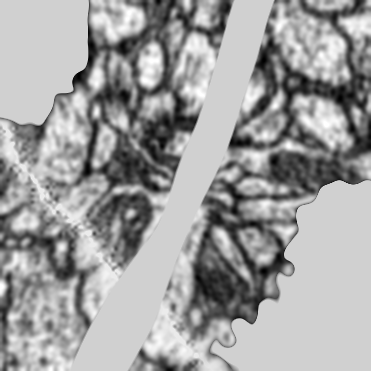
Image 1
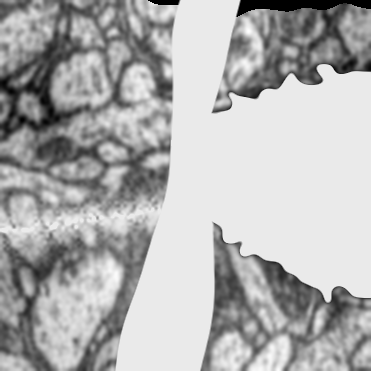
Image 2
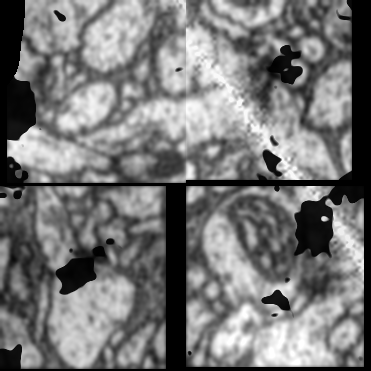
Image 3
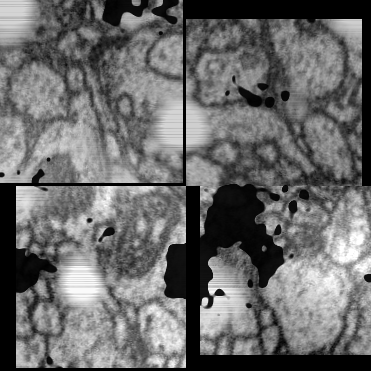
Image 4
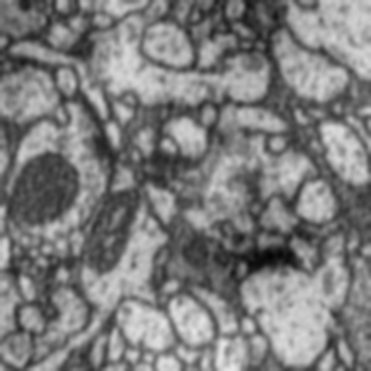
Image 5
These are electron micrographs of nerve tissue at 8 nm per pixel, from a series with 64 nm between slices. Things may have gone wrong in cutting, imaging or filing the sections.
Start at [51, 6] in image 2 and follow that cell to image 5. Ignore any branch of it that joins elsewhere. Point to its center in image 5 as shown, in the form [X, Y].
[312, 78]

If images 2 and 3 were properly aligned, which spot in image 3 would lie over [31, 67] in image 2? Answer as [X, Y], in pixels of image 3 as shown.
[137, 54]

